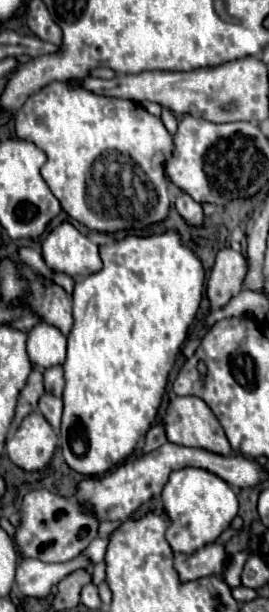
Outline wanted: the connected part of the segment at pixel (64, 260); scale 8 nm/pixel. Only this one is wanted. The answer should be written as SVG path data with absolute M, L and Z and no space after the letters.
M66 221L52 229L42 241L42 257L52 271L66 273L74 279L102 269L98 245Z

